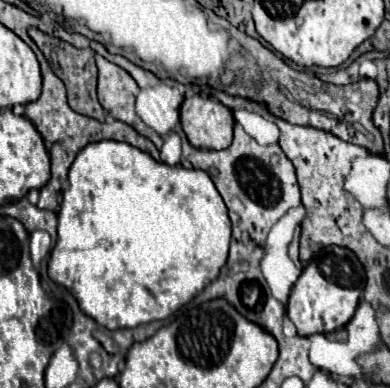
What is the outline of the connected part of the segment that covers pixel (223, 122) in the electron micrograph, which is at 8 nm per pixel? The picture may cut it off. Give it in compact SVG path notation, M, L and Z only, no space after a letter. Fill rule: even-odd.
M192 96L180 106L180 124L188 142L196 148L224 150L232 142L232 110L214 98Z

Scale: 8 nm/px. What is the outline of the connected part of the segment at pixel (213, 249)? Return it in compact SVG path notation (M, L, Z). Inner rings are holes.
M100 140L100 142L92 142L88 144L88 148L84 148L74 164L70 166L68 172L68 188L62 192L62 204L60 204L60 212L58 212L58 238L56 238L56 246L50 254L50 262L48 262L48 276L68 288L72 292L72 296L78 300L80 310L90 316L92 320L96 320L100 326L108 328L108 330L120 330L120 328L136 328L140 324L148 324L154 320L164 320L168 316L172 316L180 306L188 304L194 296L198 296L210 282L214 282L220 274L220 268L226 264L228 260L228 246L230 246L230 218L228 218L228 208L222 200L222 196L218 194L214 182L210 180L210 176L202 170L194 170L194 168L184 168L184 166L168 166L164 162L156 162L150 154L124 144L124 142L116 142L116 140Z

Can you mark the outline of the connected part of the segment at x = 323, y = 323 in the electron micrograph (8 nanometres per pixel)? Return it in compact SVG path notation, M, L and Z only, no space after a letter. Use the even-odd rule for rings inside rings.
M328 246L308 262L308 266L302 270L300 278L292 286L286 314L298 328L300 336L334 332L336 328L346 326L348 320L354 316L362 292L364 272L362 266L358 266L358 258L346 248Z

